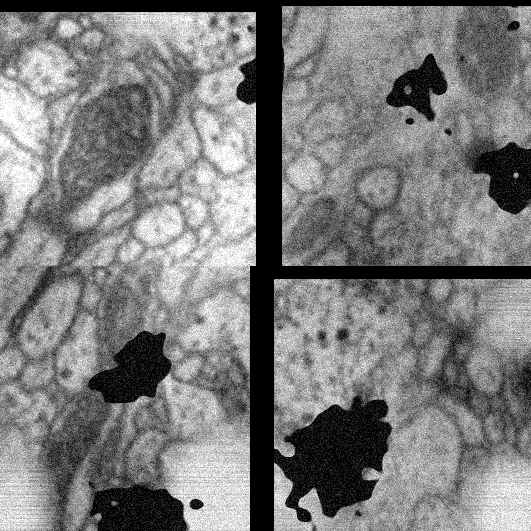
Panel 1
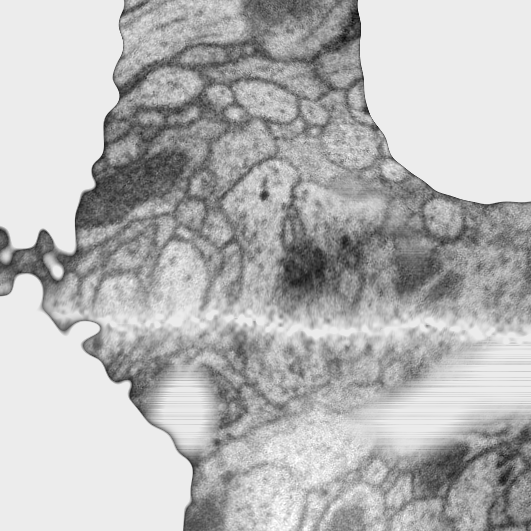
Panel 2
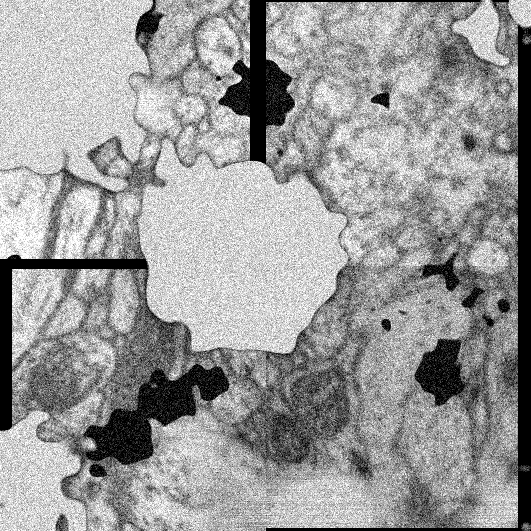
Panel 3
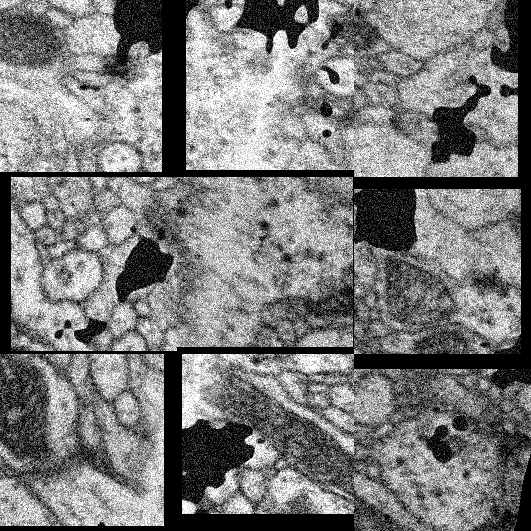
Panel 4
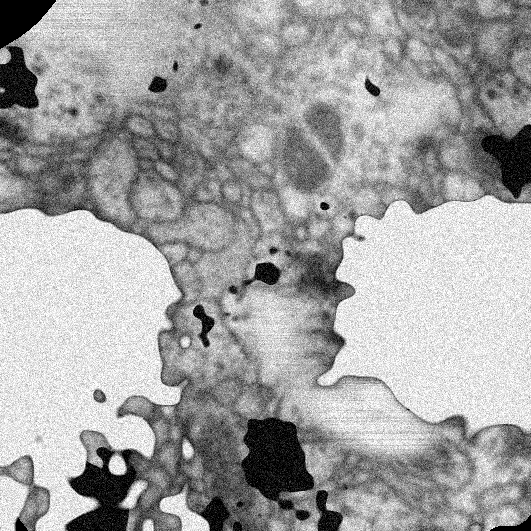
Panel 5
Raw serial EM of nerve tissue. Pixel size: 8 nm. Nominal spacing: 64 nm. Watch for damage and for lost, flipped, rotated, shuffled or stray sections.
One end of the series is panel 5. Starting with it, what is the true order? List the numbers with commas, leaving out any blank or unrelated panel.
5, 2, 3, 4, 1

